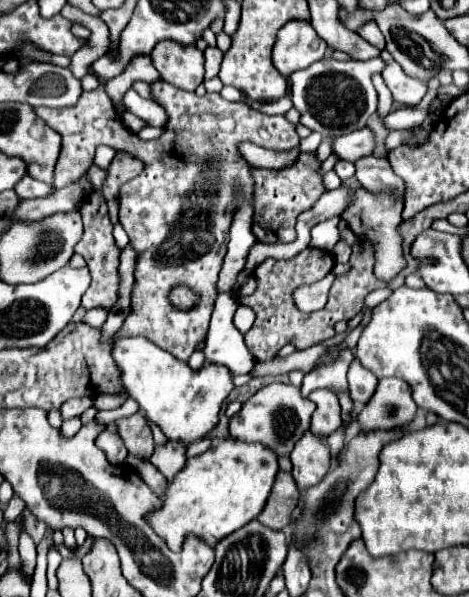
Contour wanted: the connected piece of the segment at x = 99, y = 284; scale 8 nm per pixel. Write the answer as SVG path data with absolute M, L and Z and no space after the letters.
M92 166L88 170L88 176L92 180L92 186L94 186L94 200L96 204L100 204L100 208L82 208L82 220L84 220L84 236L82 240L74 246L74 250L78 254L84 256L88 268L90 268L90 274L92 274L92 284L90 288L86 290L86 294L82 296L82 306L86 310L92 310L92 308L104 308L106 312L112 310L112 306L118 302L118 290L120 290L120 274L118 274L118 266L120 266L120 250L116 246L116 240L112 236L112 222L108 218L108 210L106 210L106 200L102 198L102 192L100 192L100 184L104 182L104 176L106 172L100 170L98 166Z

